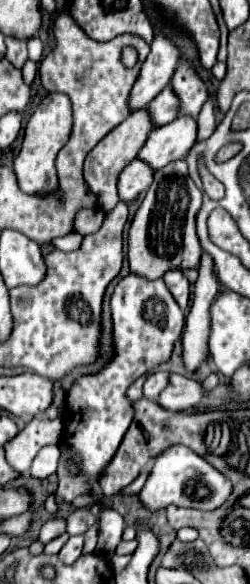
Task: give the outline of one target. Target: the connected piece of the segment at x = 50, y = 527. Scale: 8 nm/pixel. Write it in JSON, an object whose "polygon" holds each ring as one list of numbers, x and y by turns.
{"polygon":[[52,518,52,520,48,520,48,522,42,526,38,540,40,540,42,544,48,544,50,540,58,538,58,536,64,534,64,532,66,532,66,522,64,522,62,518]]}

